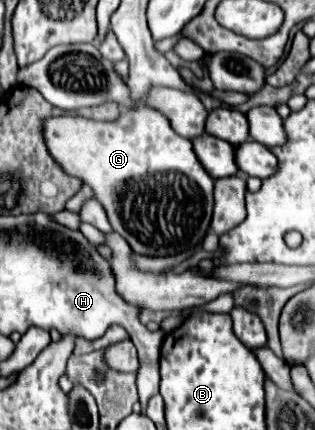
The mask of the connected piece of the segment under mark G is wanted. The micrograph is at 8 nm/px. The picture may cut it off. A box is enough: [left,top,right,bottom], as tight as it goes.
[44,107,214,257]

